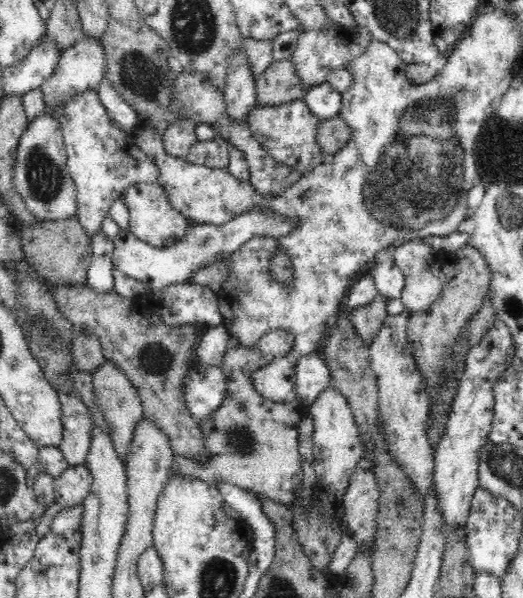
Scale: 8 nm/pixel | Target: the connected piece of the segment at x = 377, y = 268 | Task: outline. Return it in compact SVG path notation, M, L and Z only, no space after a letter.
M394 244L380 250L369 269L369 273L375 281L376 289L384 295L386 300L401 298L401 293L404 292L404 286L406 286L405 277L394 262L395 250Z

